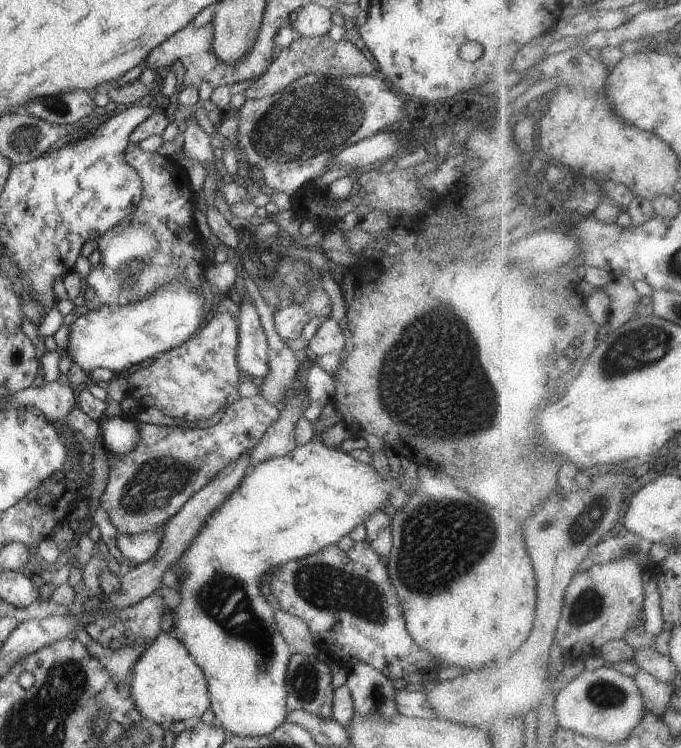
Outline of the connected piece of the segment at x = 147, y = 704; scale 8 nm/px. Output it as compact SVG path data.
M162 632L152 645L148 645L134 664L131 676L130 696L136 709L150 722L160 724L165 732L175 722L200 720L204 712L211 708L205 676L176 634Z

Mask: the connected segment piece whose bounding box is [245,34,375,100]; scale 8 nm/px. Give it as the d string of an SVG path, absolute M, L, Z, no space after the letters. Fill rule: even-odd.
M329 34L311 38L300 37L298 40L294 40L290 46L282 48L282 52L274 58L266 72L245 91L246 98L247 100L256 100L271 96L278 90L283 90L292 84L294 80L311 73L365 76L373 75L375 71L372 62L352 42L348 42L346 39L334 42Z

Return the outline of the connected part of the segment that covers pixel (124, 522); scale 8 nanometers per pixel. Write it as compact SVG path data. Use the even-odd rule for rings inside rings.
M258 394L254 397L242 397L229 404L222 420L208 428L176 428L176 426L156 426L156 424L134 421L140 432L140 442L132 452L124 456L108 454L110 467L108 486L100 498L100 507L106 511L119 534L138 535L160 530L182 509L182 506L186 505L188 500L192 499L194 494L208 485L212 478L216 478L218 472L222 472L242 454L250 454L262 440L266 430L280 418L280 414L279 406L266 402L266 398Z

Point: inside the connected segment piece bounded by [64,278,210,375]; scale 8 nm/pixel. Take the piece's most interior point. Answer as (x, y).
(115, 338)

